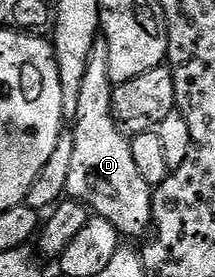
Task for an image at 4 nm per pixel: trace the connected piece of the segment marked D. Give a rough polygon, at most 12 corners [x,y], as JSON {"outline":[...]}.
{"outline":[[109,49],[89,53],[67,195],[120,236],[153,227],[153,189],[113,121]]}

